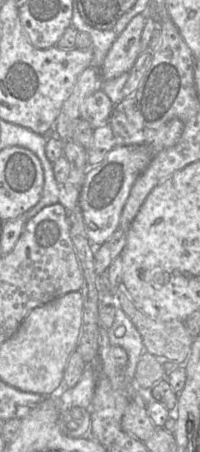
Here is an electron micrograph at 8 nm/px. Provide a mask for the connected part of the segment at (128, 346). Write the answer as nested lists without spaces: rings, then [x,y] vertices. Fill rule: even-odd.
[[[114,295],[115,319],[108,329],[110,344],[120,346],[128,354],[128,362],[124,368],[127,380],[133,380],[136,367],[141,355],[146,352],[140,333],[135,325],[122,310],[117,295]]]

